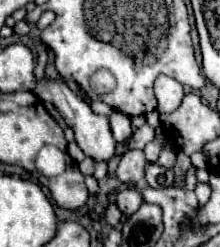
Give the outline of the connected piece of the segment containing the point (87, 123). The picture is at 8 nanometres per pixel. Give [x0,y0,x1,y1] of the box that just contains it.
[34,79,116,161]

